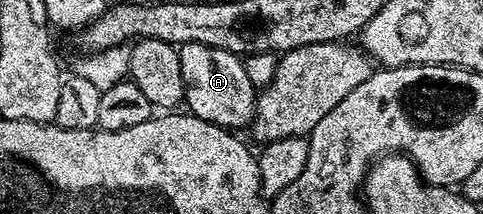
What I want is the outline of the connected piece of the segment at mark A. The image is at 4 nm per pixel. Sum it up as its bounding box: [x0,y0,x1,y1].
[178,43,258,128]

